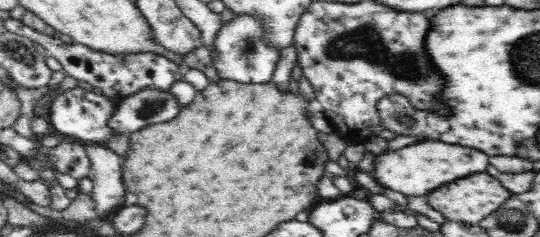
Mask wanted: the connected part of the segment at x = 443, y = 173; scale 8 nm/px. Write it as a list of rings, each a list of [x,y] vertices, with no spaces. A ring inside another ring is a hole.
[[[420,140],[397,150],[383,151],[374,156],[368,174],[379,186],[401,192],[405,196],[425,196],[435,188],[469,176],[471,172],[483,172],[487,168],[487,154],[475,148],[463,148],[459,144],[445,144],[439,140]]]

